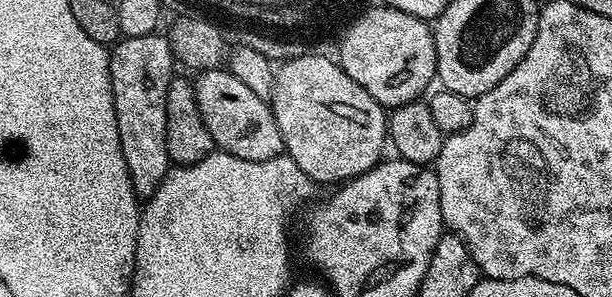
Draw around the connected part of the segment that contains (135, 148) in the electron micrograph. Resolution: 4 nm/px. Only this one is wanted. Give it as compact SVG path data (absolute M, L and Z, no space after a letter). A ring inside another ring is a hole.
M161 34L123 37L109 51L109 73L121 153L125 153L125 165L129 169L133 189L140 197L150 197L172 166L165 145L165 97L176 74L177 60L171 51L170 38Z

